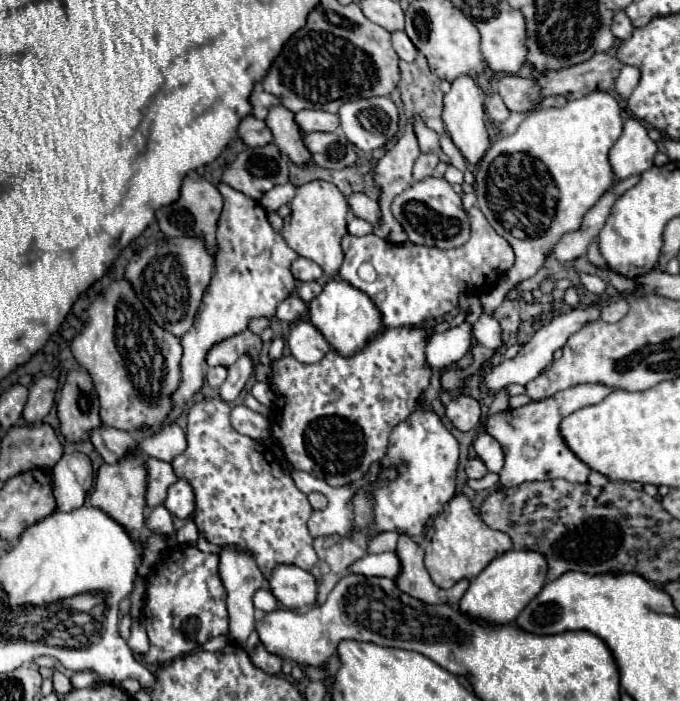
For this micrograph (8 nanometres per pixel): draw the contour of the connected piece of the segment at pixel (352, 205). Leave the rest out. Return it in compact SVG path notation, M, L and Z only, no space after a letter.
M351 193L347 201L349 201L349 209L351 209L351 213L353 213L355 217L365 219L365 221L369 221L369 223L373 223L373 225L379 223L381 211L379 211L377 199L373 199L373 197L365 195L365 193Z

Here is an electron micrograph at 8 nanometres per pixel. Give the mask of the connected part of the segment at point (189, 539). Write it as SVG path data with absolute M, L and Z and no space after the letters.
M189 519L189 521L185 523L185 527L181 527L181 529L177 531L175 537L179 539L181 545L185 545L185 543L195 543L195 541L197 541L197 535L199 535L199 531L197 531L197 527L195 527L195 521Z

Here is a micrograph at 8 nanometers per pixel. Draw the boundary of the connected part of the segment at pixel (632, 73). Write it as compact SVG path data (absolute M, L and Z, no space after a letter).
M623 67L621 69L621 73L617 75L617 81L615 81L615 91L621 95L621 97L629 97L631 93L631 89L635 89L637 87L637 83L639 83L639 77L641 77L641 73L639 73L639 69L637 67Z

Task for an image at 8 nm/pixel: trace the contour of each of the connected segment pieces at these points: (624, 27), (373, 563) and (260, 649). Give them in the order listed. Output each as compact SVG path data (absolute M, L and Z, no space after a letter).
M617 11L617 13L613 15L611 33L613 33L617 39L621 39L621 41L625 41L625 39L631 37L631 33L633 33L633 25L631 25L629 17L625 15L625 11Z
M379 553L379 555L365 555L349 567L351 573L361 573L367 577L389 577L395 579L399 573L399 559L395 553Z
M261 643L249 653L249 659L253 661L255 667L259 667L261 671L265 673L271 673L271 675L277 675L281 673L281 665L283 665L283 659L279 655L273 655L269 653Z

